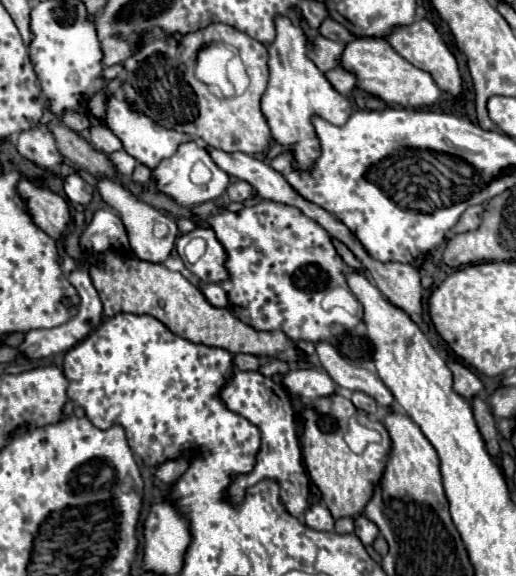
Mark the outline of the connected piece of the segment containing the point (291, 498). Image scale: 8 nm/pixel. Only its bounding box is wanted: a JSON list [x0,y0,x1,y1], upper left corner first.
[221,370,309,518]

